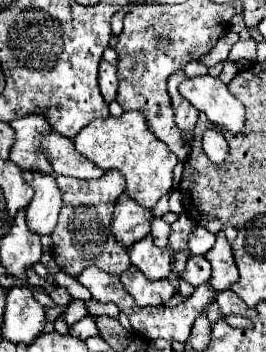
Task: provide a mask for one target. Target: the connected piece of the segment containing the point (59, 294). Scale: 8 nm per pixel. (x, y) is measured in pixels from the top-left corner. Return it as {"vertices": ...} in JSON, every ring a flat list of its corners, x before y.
{"vertices":[[55,287,55,289,49,293,49,297,51,297,57,305,61,305,61,307,69,305,69,301,71,301,69,291,67,291,67,289,63,289,63,287]]}

